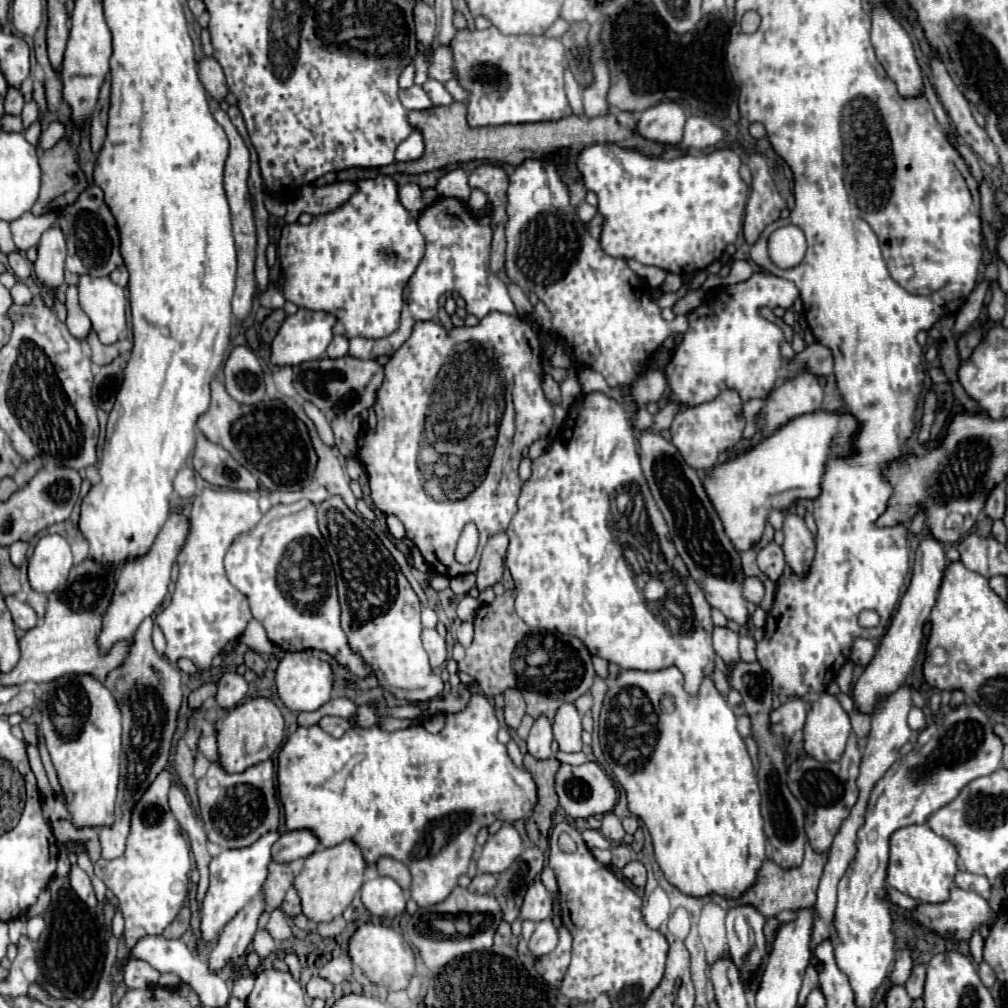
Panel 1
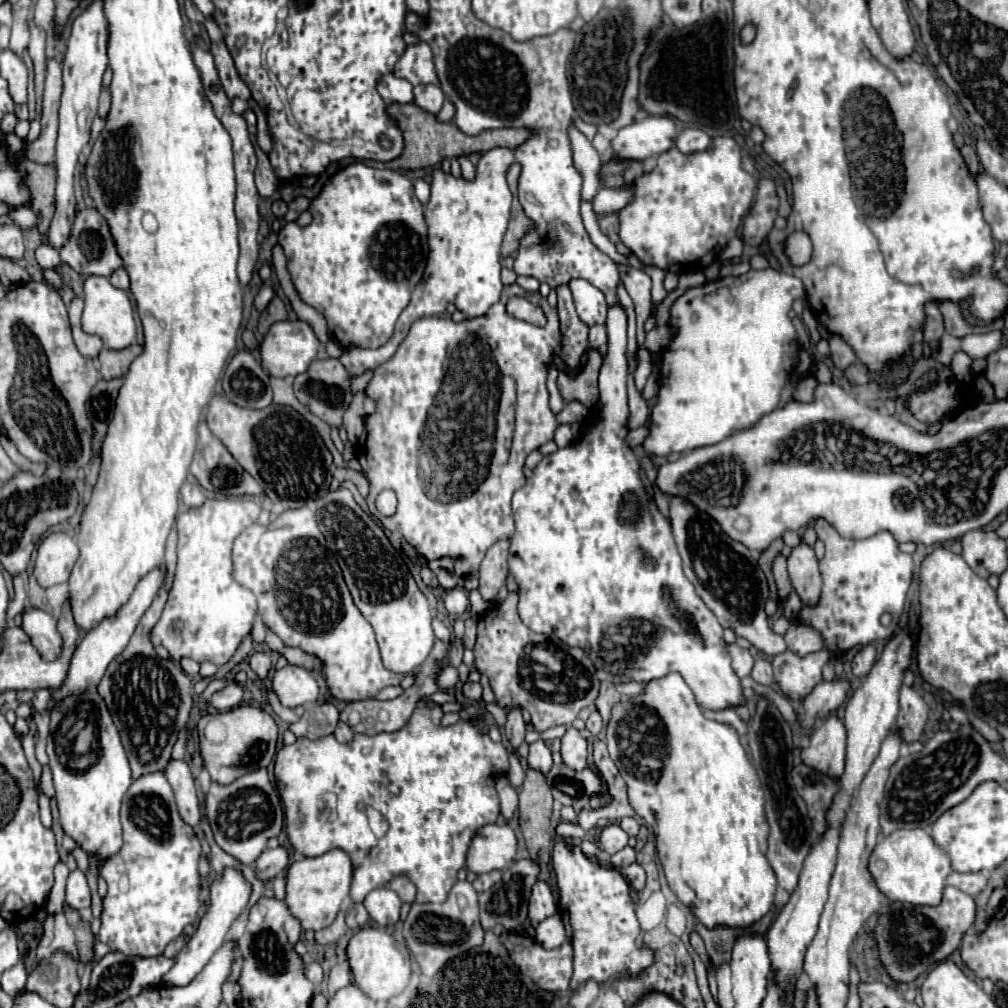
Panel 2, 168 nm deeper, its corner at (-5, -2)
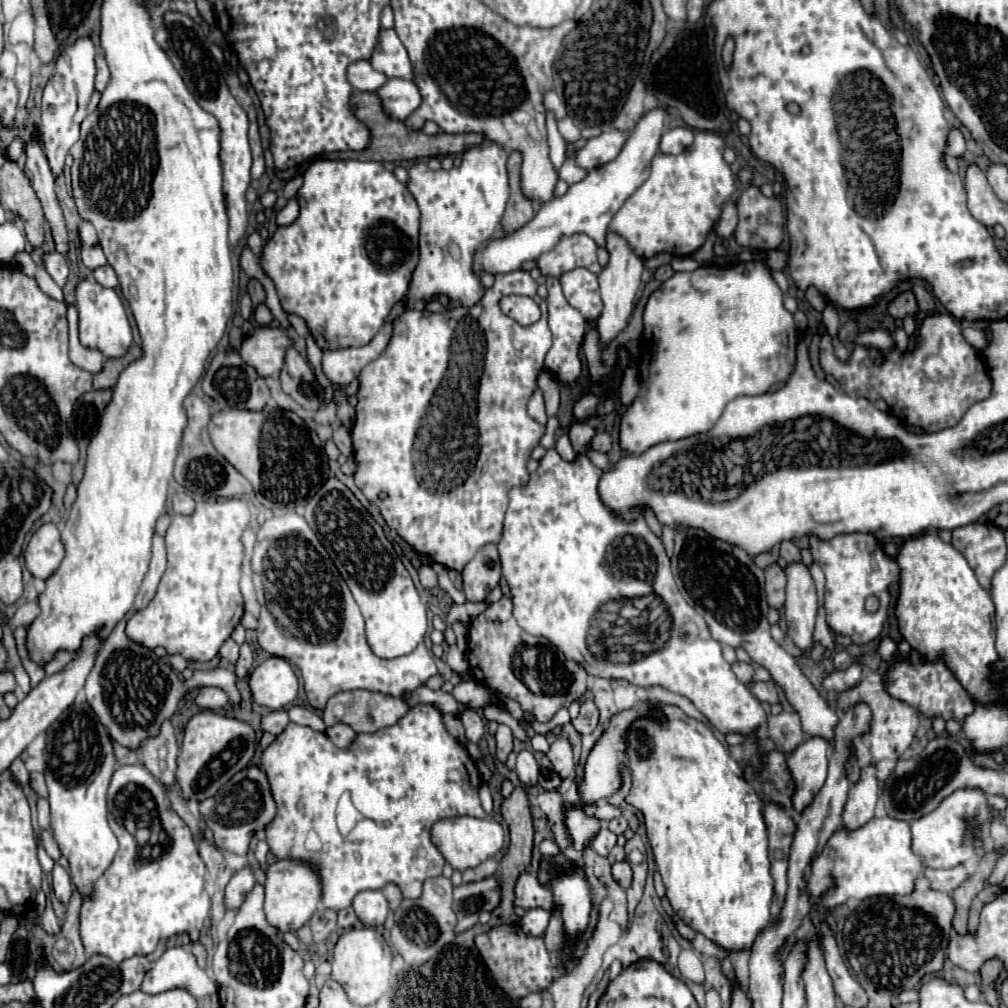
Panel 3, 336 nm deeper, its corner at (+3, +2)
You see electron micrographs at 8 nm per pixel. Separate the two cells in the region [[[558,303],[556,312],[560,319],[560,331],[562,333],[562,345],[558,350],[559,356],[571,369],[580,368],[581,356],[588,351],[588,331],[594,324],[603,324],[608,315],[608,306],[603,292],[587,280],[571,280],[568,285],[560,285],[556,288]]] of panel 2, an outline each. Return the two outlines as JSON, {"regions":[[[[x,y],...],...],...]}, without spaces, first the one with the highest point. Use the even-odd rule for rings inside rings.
{"regions":[[[[576,279],[569,282],[577,315],[587,327],[603,324],[608,315],[608,306],[603,292],[587,280]]],[[[560,285],[556,291],[558,297],[556,312],[560,319],[562,333],[562,345],[558,354],[566,366],[571,369],[580,368],[581,356],[588,351],[589,327],[577,315],[569,285]]]]}

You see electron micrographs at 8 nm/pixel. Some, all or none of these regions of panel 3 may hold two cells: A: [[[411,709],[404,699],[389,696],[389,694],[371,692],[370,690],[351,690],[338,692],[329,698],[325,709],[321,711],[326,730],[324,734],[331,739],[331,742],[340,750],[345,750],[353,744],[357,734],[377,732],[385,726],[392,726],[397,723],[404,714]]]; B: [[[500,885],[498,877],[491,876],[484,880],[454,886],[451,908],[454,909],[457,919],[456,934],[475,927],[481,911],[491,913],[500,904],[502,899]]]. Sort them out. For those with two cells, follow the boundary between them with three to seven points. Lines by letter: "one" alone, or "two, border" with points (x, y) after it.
A: two, border (326, 728), (341, 721), (346, 723), (356, 734)
B: one

